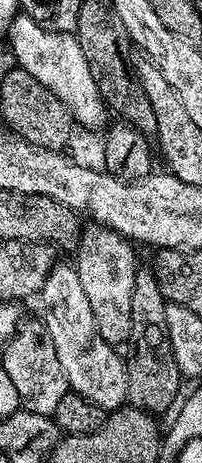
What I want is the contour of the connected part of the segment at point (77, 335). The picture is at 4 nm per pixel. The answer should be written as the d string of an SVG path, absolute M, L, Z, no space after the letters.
M54 262L51 273L43 281L39 292L39 300L45 306L43 322L51 333L51 341L55 341L55 354L59 357L59 365L63 365L63 373L67 373L70 388L82 397L97 403L106 413L126 406L127 369L123 358L114 344L109 343L99 331L95 323L95 313L83 293L83 284L79 282L79 273L72 262Z

